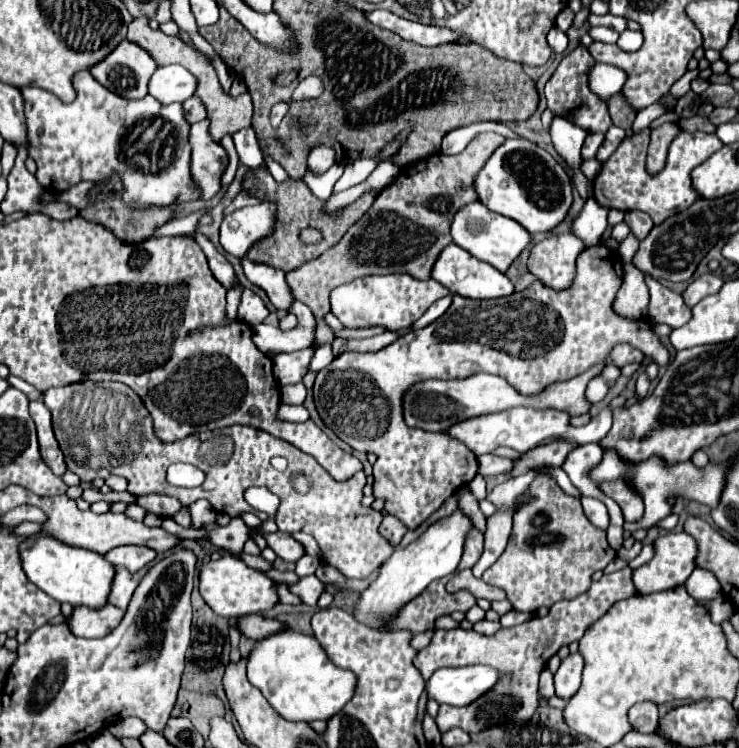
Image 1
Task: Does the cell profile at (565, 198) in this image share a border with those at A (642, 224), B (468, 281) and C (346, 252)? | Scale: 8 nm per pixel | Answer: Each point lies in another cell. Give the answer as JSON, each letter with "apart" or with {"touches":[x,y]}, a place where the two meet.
{"A":"apart","B":"apart","C":{"touches":[483,167]}}

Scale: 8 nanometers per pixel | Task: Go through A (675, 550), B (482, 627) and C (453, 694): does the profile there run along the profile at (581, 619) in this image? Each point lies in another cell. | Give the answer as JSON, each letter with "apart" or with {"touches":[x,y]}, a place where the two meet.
{"A":{"touches":[633,581]},"B":{"touches":[485,633]},"C":{"touches":[466,666]}}

